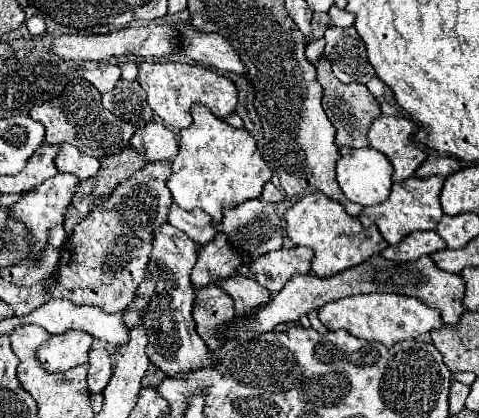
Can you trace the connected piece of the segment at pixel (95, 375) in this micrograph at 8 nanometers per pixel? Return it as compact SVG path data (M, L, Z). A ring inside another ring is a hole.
M95 347L89 351L89 373L87 373L87 383L91 393L101 393L103 387L109 383L113 373L111 365L111 355L103 347Z

